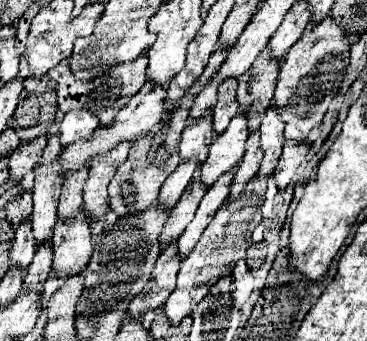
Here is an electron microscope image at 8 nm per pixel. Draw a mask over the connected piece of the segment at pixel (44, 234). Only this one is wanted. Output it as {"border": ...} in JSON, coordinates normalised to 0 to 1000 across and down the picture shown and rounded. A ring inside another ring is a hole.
{"border":[[[136,396],[131,425],[120,437],[114,472],[104,496],[93,501],[98,531],[93,531],[93,619],[82,636],[93,701],[104,718],[131,707],[142,695],[142,666],[153,654],[153,607],[158,607],[158,578],[163,578],[163,548],[169,548],[169,519],[163,501],[153,501],[153,455],[163,449],[163,419],[158,396]]]}

